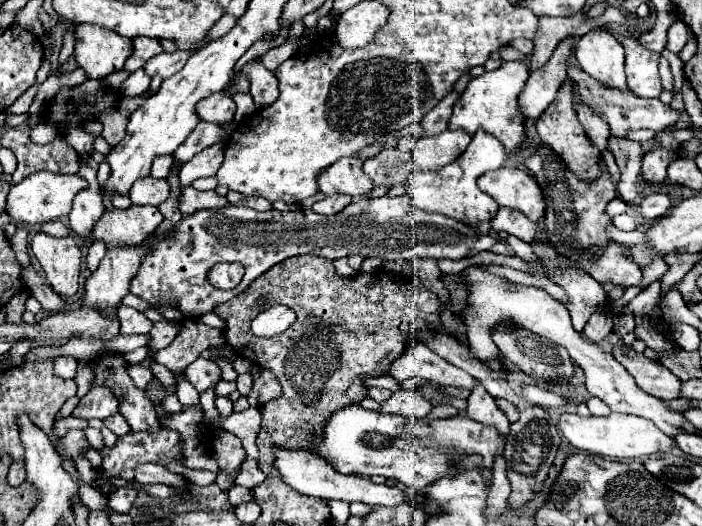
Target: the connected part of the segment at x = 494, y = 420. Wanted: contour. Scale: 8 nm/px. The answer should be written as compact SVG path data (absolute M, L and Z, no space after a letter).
M478 384L478 388L472 390L472 394L468 398L466 414L472 420L478 420L478 422L488 424L488 426L496 426L502 434L508 434L508 430L510 430L510 422L508 422L506 414L502 414L498 410L496 400L484 390L482 384Z

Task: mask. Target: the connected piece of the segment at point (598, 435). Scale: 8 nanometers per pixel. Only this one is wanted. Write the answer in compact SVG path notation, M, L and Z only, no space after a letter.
M566 412L560 416L560 430L562 430L562 436L572 446L594 452L598 456L608 456L608 458L618 458L618 460L646 458L652 454L670 452L676 446L674 438L660 432L650 420L644 420L640 416L630 416L630 414L618 414L618 412L612 412L606 418L598 418L598 416L582 418L578 414Z

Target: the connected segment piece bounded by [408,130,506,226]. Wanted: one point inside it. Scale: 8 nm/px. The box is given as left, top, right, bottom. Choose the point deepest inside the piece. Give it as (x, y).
(453, 192)

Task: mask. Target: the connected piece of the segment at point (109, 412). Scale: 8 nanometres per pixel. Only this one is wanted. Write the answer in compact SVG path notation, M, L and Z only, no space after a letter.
M92 388L82 400L80 404L74 408L72 416L74 418L82 418L82 420L90 420L90 418L98 418L98 420L106 420L108 416L114 416L118 412L118 400L114 398L114 394L104 388Z

